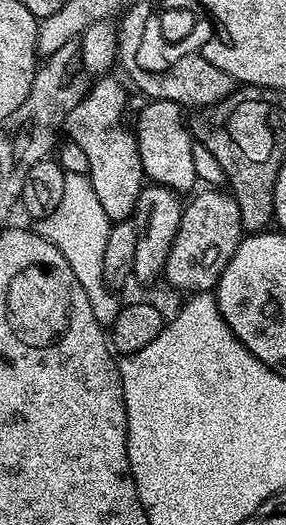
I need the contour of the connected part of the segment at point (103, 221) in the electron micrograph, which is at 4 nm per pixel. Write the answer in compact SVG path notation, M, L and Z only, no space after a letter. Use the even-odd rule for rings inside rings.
M66 174L65 194L61 194L61 206L57 206L53 214L49 214L37 224L39 235L44 236L53 246L57 246L57 250L61 250L73 274L77 274L77 282L81 282L89 298L89 306L93 306L93 318L97 318L97 322L104 326L113 323L121 307L121 300L115 297L118 295L103 279L105 246L109 243L112 223L109 214L105 214L104 207L97 199L97 190L93 190L90 175Z

